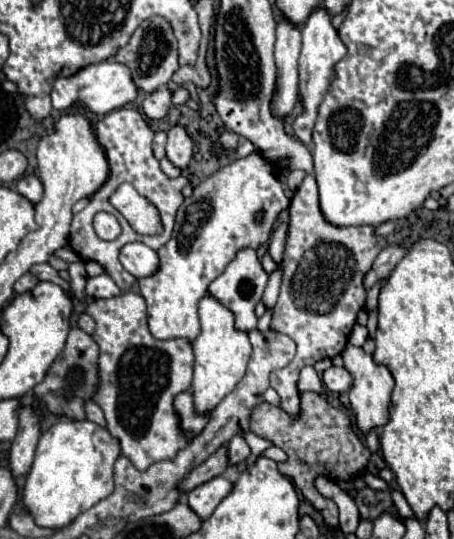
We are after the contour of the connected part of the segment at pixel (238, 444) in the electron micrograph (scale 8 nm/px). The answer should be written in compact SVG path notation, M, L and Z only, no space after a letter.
M235 435L227 443L227 459L229 459L229 465L235 467L235 465L243 463L247 457L249 457L249 445L245 443L243 435Z

